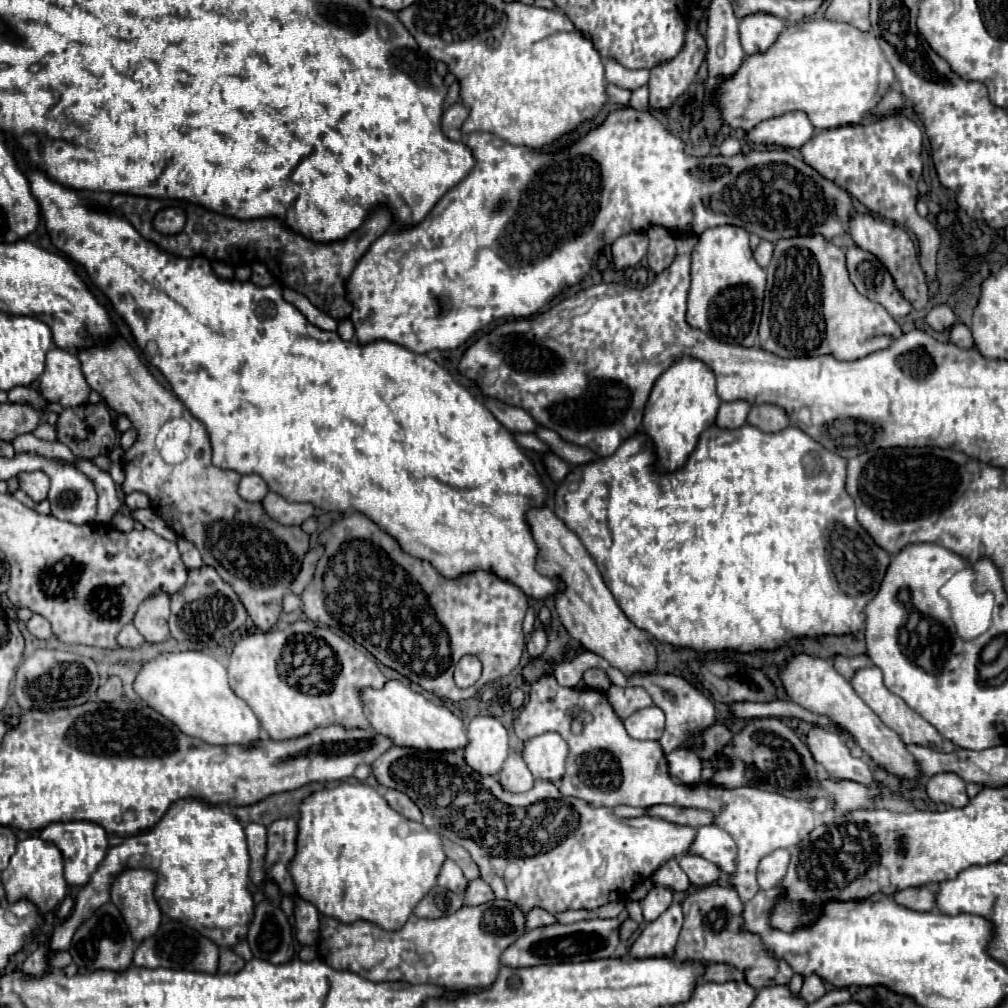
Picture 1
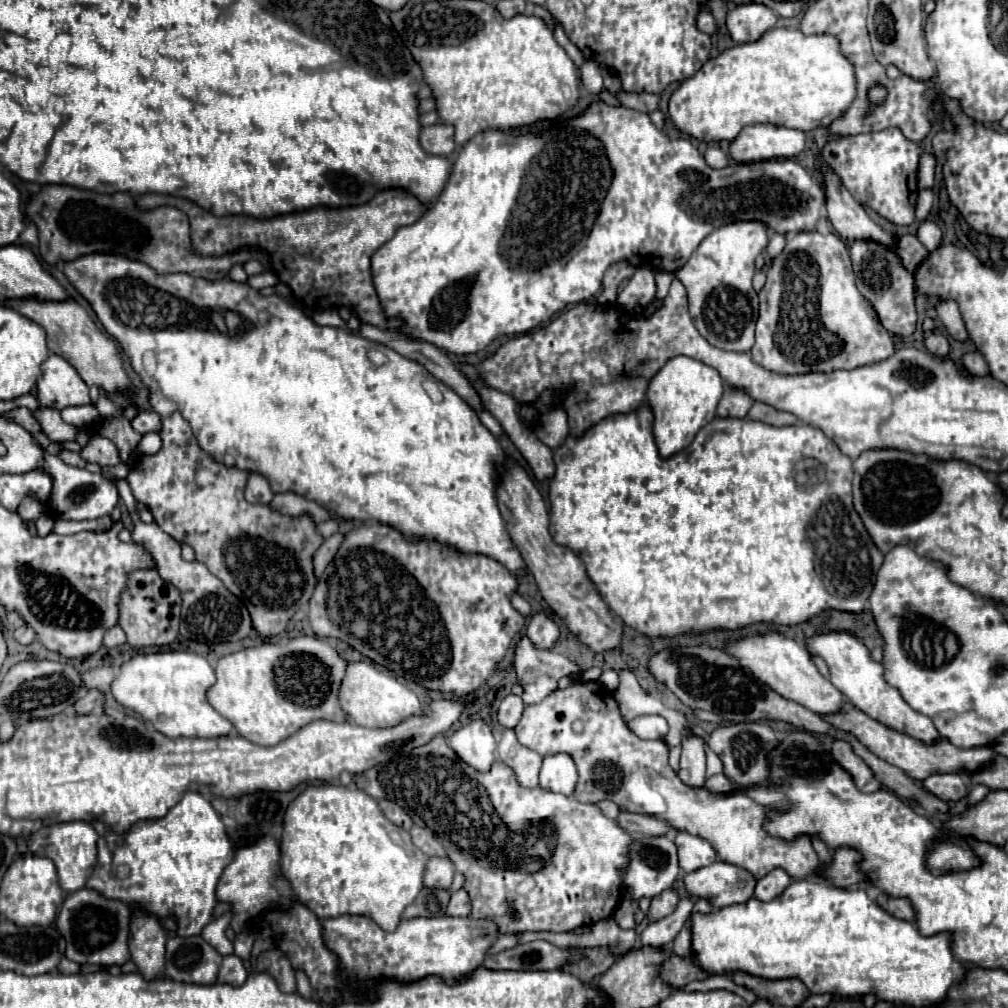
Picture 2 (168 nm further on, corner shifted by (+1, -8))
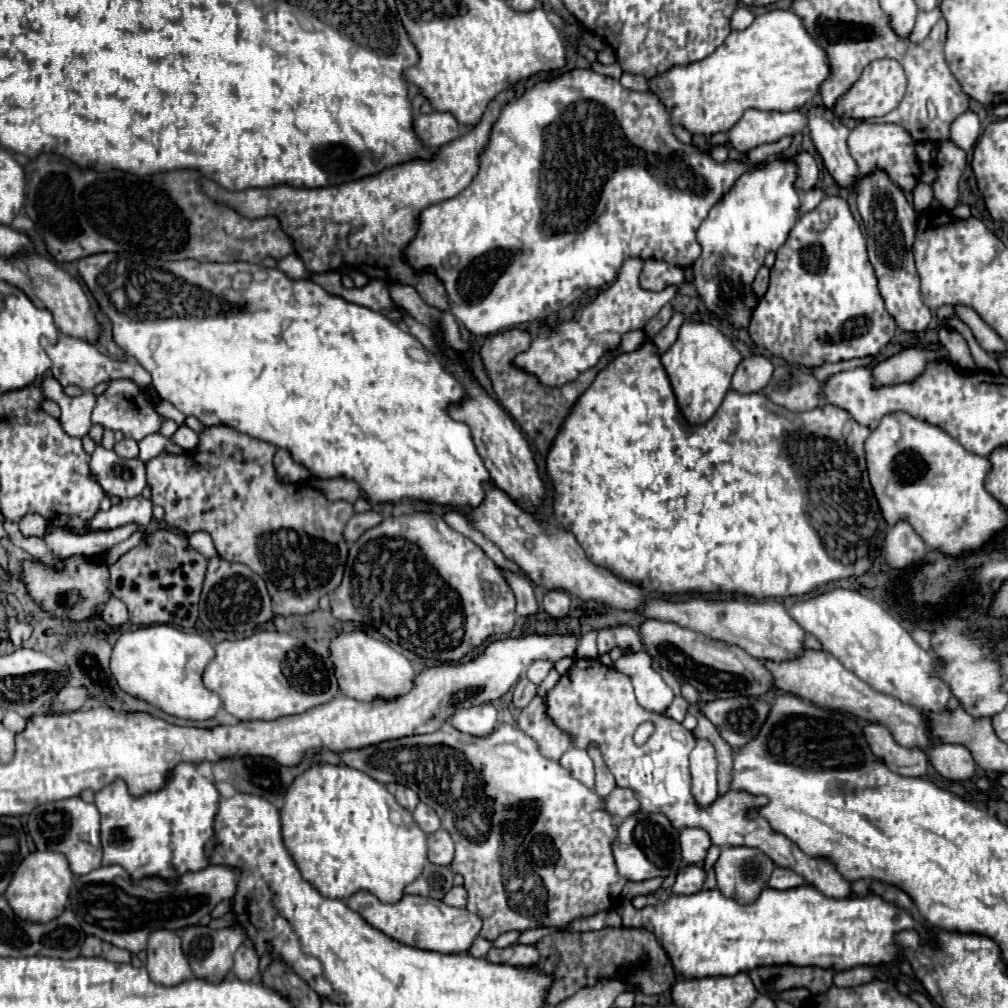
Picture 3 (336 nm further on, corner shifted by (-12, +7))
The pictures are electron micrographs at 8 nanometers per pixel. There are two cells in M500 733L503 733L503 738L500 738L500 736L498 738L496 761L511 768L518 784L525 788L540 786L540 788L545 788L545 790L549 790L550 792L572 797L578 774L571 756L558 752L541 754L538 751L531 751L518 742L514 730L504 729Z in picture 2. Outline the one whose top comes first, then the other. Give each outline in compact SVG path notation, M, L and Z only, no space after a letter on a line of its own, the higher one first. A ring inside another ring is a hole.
M504 729L503 738L498 738L496 761L505 764L515 774L518 784L525 788L539 786L538 774L542 766L543 754L522 746L514 730Z
M549 752L543 754L538 779L540 788L572 797L578 774L571 756L565 753Z

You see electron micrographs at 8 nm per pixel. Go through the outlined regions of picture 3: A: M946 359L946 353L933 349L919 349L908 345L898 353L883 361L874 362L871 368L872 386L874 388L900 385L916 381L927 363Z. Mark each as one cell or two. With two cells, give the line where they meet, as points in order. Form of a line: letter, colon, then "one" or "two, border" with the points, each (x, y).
A: one

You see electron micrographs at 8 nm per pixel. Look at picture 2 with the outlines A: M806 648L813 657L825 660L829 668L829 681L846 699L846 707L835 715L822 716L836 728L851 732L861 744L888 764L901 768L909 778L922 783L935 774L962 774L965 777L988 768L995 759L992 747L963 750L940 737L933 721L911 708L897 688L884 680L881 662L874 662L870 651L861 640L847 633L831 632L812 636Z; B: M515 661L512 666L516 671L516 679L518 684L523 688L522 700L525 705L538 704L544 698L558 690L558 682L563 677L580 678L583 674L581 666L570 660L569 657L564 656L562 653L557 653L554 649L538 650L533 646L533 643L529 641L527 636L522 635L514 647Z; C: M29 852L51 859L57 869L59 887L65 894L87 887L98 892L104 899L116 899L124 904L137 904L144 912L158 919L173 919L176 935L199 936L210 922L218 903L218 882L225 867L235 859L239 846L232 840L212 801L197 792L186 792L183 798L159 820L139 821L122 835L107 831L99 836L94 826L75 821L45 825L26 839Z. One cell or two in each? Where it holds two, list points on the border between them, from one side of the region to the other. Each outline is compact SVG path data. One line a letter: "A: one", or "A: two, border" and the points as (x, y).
A: two, border (846, 701), (848, 700), (884, 725), (906, 733), (924, 743), (933, 743), (939, 736)
B: one
C: two, border (100, 836), (96, 843), (96, 863), (91, 875), (85, 882), (86, 886)

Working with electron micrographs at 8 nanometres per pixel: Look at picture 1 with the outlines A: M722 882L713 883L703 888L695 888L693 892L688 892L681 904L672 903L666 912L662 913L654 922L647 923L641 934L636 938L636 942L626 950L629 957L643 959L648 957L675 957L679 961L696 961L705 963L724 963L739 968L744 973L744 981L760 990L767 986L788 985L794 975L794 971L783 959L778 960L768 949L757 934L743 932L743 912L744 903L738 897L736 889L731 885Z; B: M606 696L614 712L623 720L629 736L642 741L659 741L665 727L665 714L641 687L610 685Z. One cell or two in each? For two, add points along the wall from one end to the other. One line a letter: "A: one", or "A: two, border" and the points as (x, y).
A: two, border (680, 904), (682, 924), (674, 948), (675, 956)
B: two, border (653, 705), (641, 707), (623, 720)

